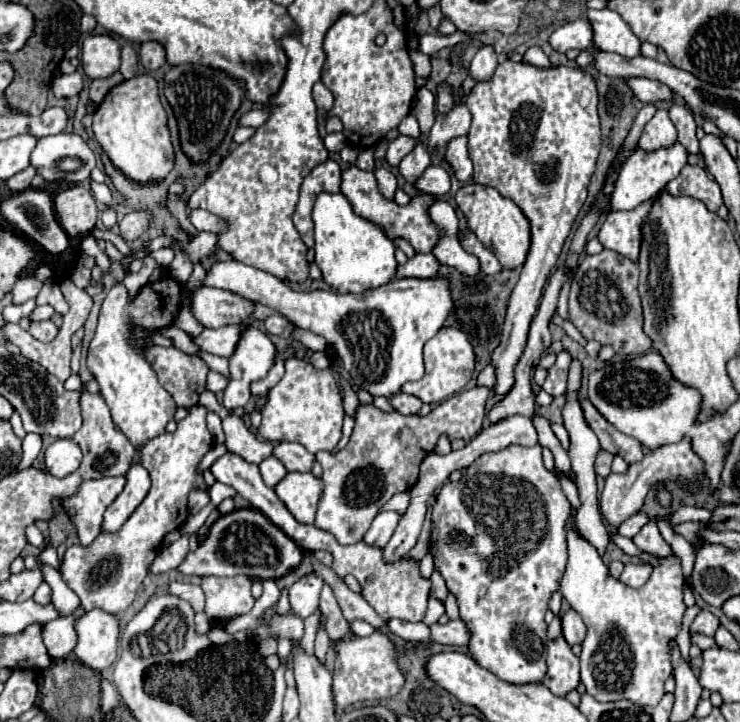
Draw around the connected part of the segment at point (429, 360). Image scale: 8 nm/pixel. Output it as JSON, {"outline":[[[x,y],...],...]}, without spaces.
{"outline":[[[442,328],[434,338],[430,338],[424,344],[424,364],[426,364],[426,374],[416,382],[406,382],[400,388],[400,392],[412,394],[426,404],[440,404],[446,398],[462,392],[466,384],[472,380],[474,366],[476,366],[474,346],[470,344],[466,332],[458,328]]]}

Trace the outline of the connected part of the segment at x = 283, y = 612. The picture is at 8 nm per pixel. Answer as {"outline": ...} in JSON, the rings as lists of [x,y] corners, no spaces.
{"outline":[[[282,588],[280,600],[276,602],[276,606],[274,606],[274,612],[278,612],[280,616],[288,616],[288,614],[294,614],[294,612],[290,612],[290,600],[288,600],[288,588]]]}

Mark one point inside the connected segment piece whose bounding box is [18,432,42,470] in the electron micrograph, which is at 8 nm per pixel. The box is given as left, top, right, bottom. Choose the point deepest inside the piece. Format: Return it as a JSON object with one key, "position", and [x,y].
{"position":[32,444]}

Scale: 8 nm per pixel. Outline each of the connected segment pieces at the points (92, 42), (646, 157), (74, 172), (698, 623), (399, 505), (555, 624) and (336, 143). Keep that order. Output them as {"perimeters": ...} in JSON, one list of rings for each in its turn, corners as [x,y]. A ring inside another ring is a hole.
{"perimeters":[[[[108,34],[86,36],[82,42],[82,68],[88,78],[104,78],[120,68],[120,46]]],[[[674,142],[672,146],[666,146],[666,148],[658,148],[654,152],[642,152],[642,148],[638,148],[626,160],[626,164],[622,164],[622,170],[616,180],[612,200],[610,200],[612,210],[634,210],[638,204],[660,194],[664,190],[664,186],[670,180],[674,180],[674,176],[678,176],[680,170],[686,166],[686,158],[688,158],[688,152],[678,142]]],[[[62,132],[38,140],[32,152],[32,166],[48,182],[62,178],[68,182],[86,182],[96,166],[96,154],[82,136]],[[64,162],[72,162],[74,168],[64,170]]],[[[700,610],[700,614],[696,616],[696,620],[692,622],[690,632],[700,632],[700,634],[706,634],[706,636],[714,636],[716,630],[718,630],[718,626],[720,626],[718,616],[714,616],[708,610]]],[[[400,492],[400,494],[394,494],[392,500],[390,500],[382,510],[396,510],[396,512],[404,514],[404,510],[408,508],[408,502],[410,502],[408,492]]],[[[554,616],[554,620],[548,624],[547,638],[548,669],[542,682],[550,688],[550,692],[564,698],[570,690],[576,690],[580,684],[580,660],[564,640],[558,616]]],[[[328,134],[324,138],[324,144],[330,152],[340,152],[344,146],[346,146],[346,138],[342,134]]]]}

